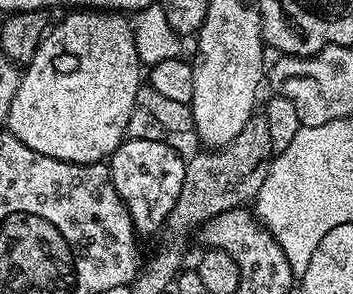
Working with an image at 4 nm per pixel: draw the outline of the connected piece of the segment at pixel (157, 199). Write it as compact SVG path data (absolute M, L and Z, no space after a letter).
M126 138L112 153L109 166L113 185L129 209L136 232L162 228L177 201L177 193L181 193L181 181L185 181L187 165L184 156L179 156L163 139L137 141Z

